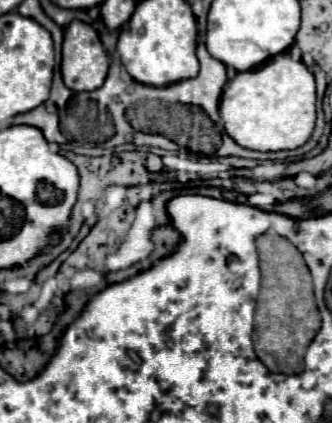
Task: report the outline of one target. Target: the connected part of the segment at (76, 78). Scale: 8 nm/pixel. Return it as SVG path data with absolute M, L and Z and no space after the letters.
M71 22L65 28L65 40L63 40L63 62L61 62L61 72L67 88L73 92L93 92L95 88L103 86L103 80L109 70L109 58L107 52L103 50L103 44L99 40L99 34L85 22Z

